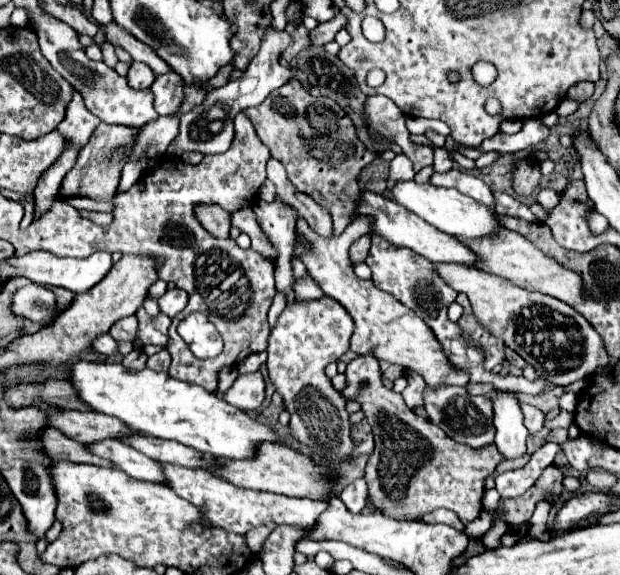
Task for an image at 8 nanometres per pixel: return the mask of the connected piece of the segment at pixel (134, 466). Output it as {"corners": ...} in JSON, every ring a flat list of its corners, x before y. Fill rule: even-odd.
{"corners":[[100,440,98,444,86,444,86,448,88,452,112,462,116,468,120,468,132,478,148,482,164,482,160,462,122,444,120,440]]}

